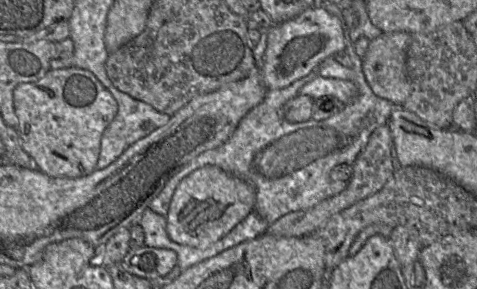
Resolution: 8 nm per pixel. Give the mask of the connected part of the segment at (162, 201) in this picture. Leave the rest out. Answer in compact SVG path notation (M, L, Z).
M346 31L346 45L344 50L349 54L353 62L354 84L358 88L358 96L344 109L325 120L308 120L305 122L291 123L283 116L283 106L287 101L295 98L300 89L318 75L318 69L312 70L306 76L294 81L290 85L281 89L268 90L262 102L253 107L239 122L230 137L220 146L204 151L187 163L180 171L173 175L165 184L161 192L151 201L149 209L163 216L167 215L173 194L183 178L194 170L205 165L214 165L223 169L225 172L240 178L248 183L255 191L254 212L266 220L269 224L280 217L291 212L311 208L325 200L344 191L348 182L334 181L330 178L331 170L340 164L354 164L360 153L365 149L373 131L387 125L394 110L402 108L394 105L389 100L380 98L374 94L363 73L362 58L355 50L355 43L349 40Z

